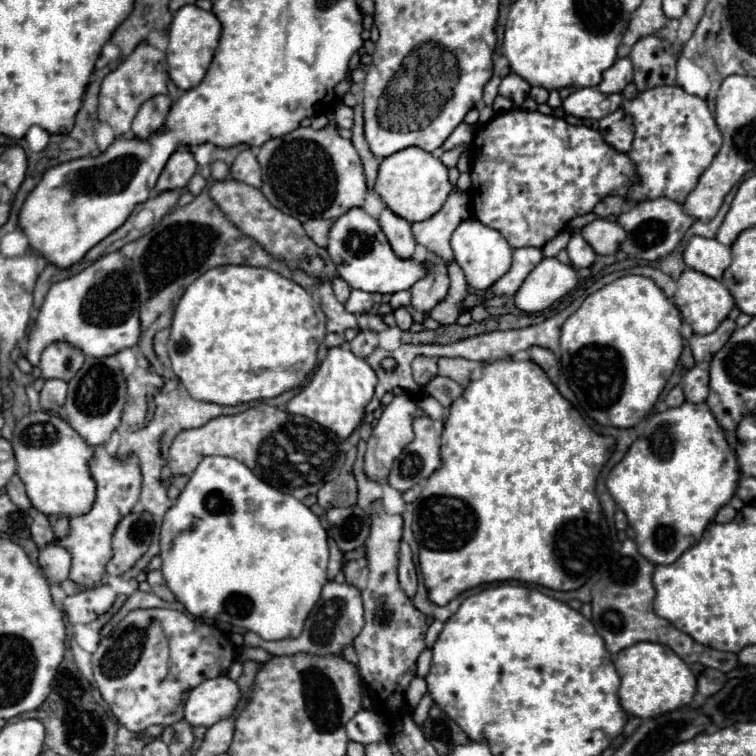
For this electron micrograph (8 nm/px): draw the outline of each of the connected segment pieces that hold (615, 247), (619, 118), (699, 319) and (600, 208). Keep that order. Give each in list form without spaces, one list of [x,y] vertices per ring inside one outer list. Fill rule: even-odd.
[[[594,220],[582,228],[584,240],[594,248],[596,254],[616,254],[626,240],[626,232],[618,222]]]
[[[618,108],[616,112],[600,120],[600,134],[612,148],[620,152],[628,152],[634,140],[634,118],[622,108]]]
[[[684,270],[680,280],[678,280],[678,292],[674,296],[674,304],[678,306],[682,318],[686,324],[690,324],[694,334],[710,334],[714,332],[722,320],[728,318],[730,310],[734,308],[734,300],[730,296],[730,292],[724,288],[724,284],[720,280],[714,280],[710,276],[704,276],[696,270]]]
[[[608,196],[604,202],[600,202],[596,208],[594,208],[594,214],[598,216],[608,216],[608,214],[618,214],[624,210],[624,200],[618,198],[618,196]]]

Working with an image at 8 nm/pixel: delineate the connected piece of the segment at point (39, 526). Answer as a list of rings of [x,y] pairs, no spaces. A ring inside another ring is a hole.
[[[32,508],[30,510],[30,516],[32,516],[32,540],[38,544],[38,548],[44,548],[44,544],[52,542],[54,540],[54,532],[52,532],[52,526],[50,526],[50,520],[46,514],[42,514],[40,510]]]

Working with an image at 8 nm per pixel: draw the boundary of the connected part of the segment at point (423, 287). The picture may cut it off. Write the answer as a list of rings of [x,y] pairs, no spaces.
[[[428,252],[424,258],[424,264],[428,272],[422,280],[418,280],[410,288],[410,292],[412,292],[412,306],[420,312],[430,312],[434,306],[438,306],[446,298],[450,280],[448,280],[446,262],[438,254]]]

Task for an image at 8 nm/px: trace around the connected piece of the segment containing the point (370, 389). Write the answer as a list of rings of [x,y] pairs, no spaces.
[[[330,348],[326,360],[312,374],[308,386],[304,386],[302,392],[298,392],[288,402],[288,412],[308,416],[320,426],[336,432],[340,438],[348,438],[352,430],[362,422],[364,408],[374,396],[376,382],[376,372],[364,358],[358,358],[344,348]]]

